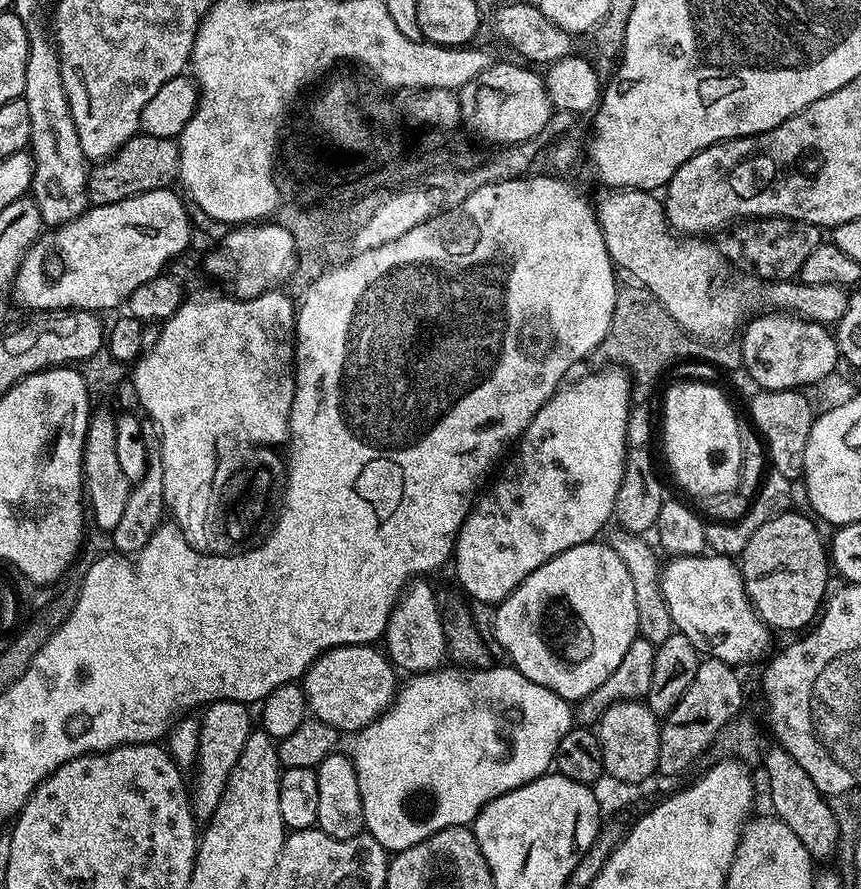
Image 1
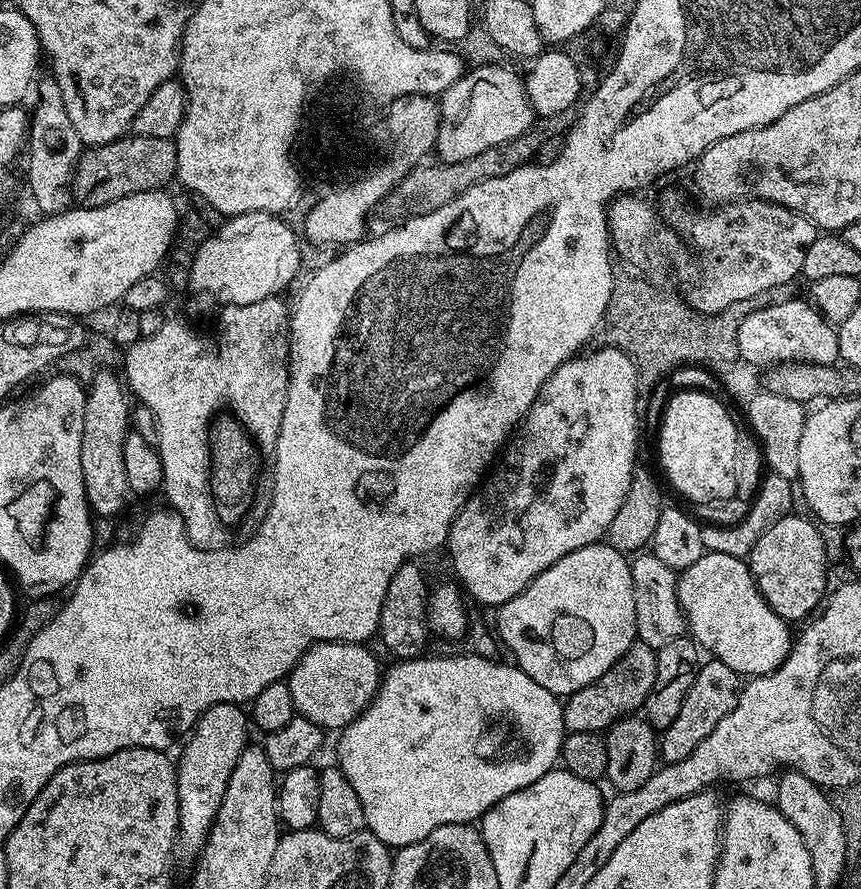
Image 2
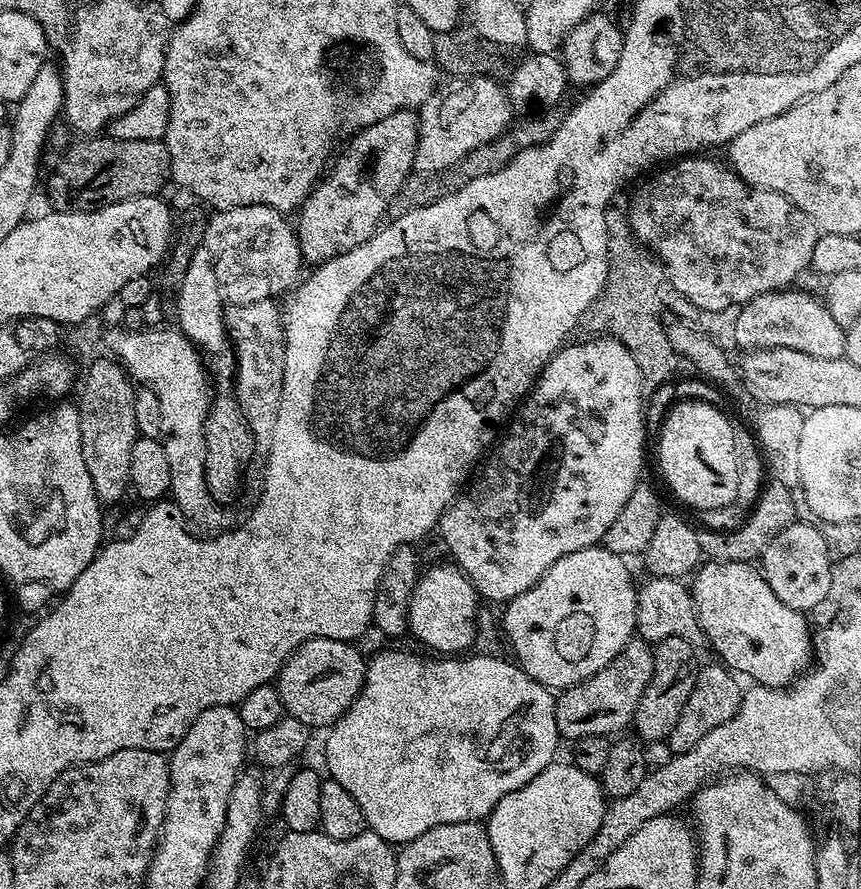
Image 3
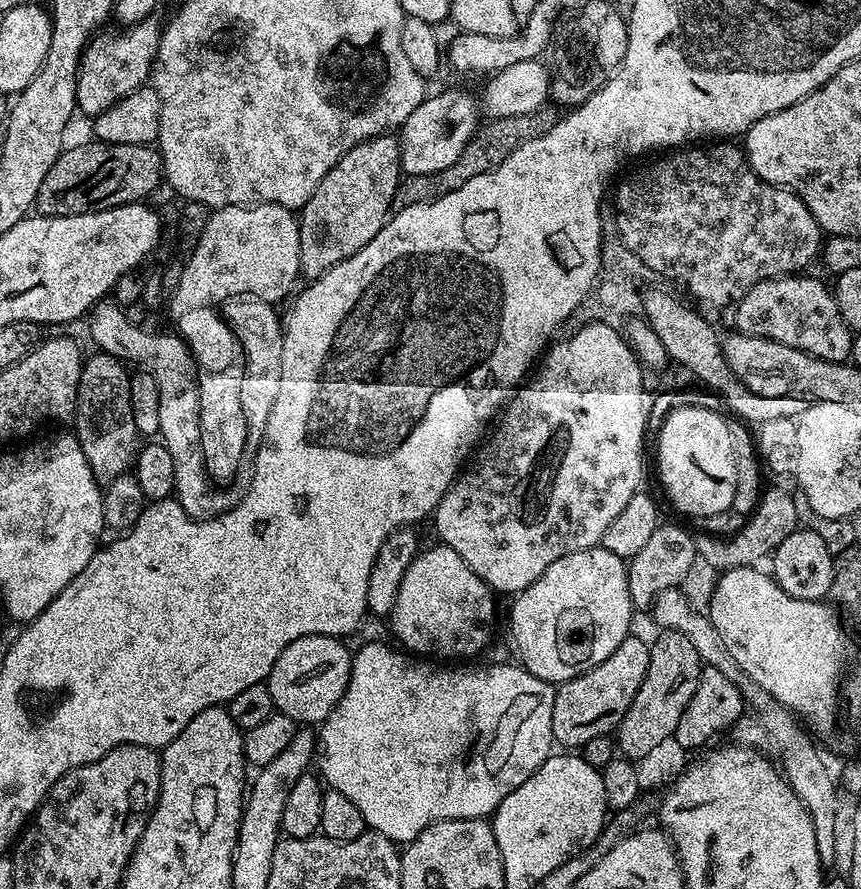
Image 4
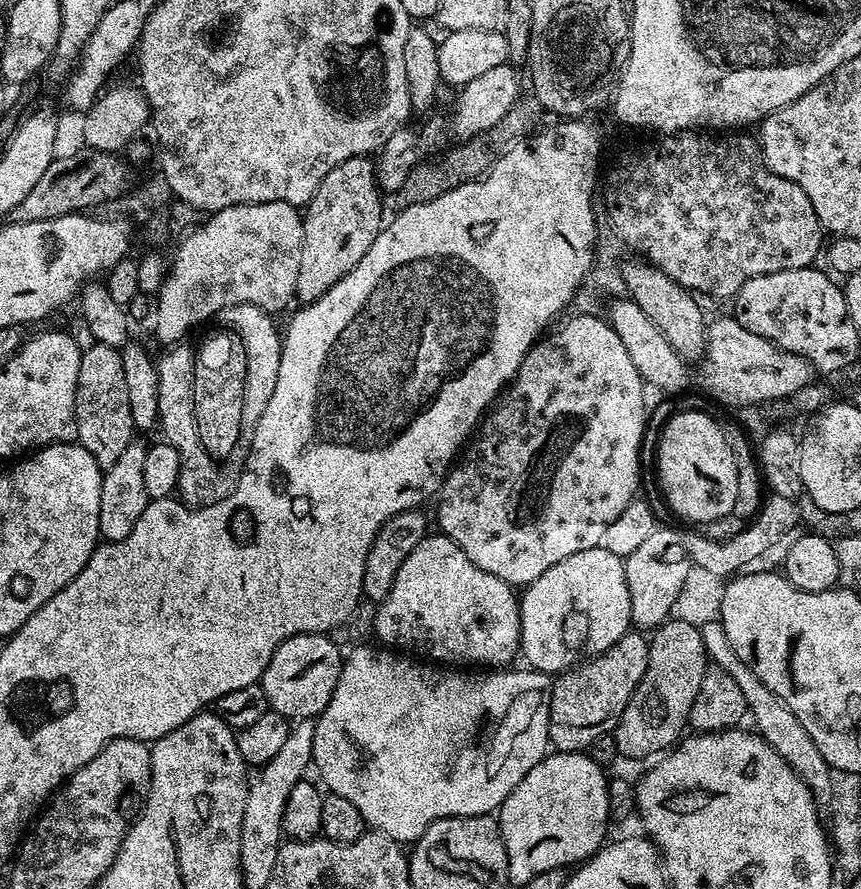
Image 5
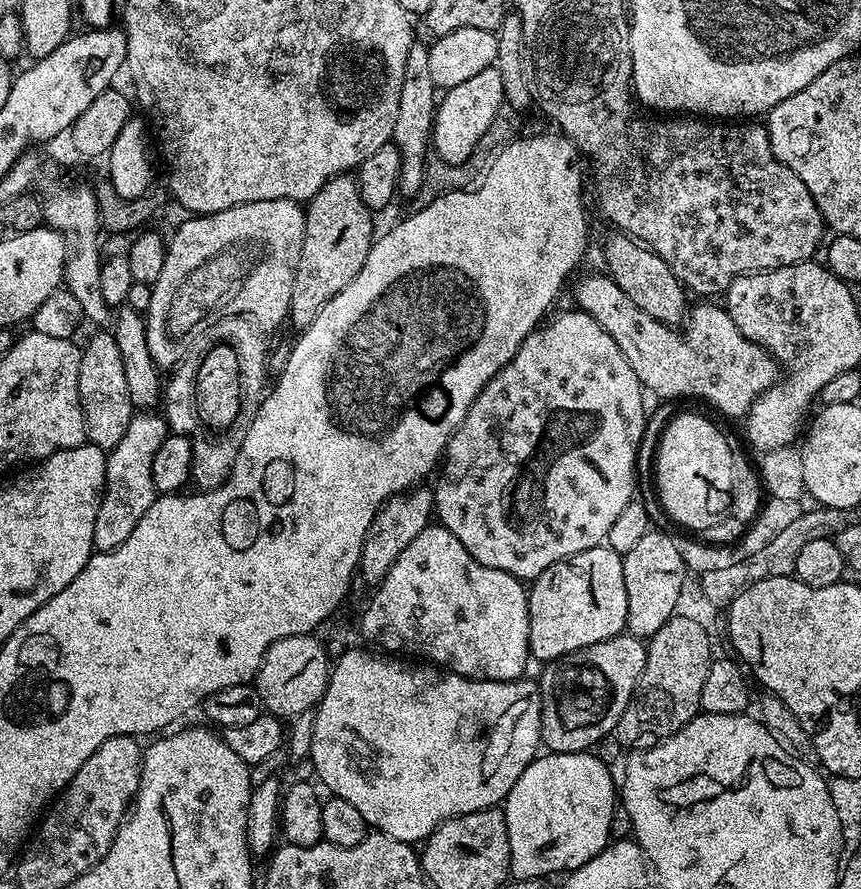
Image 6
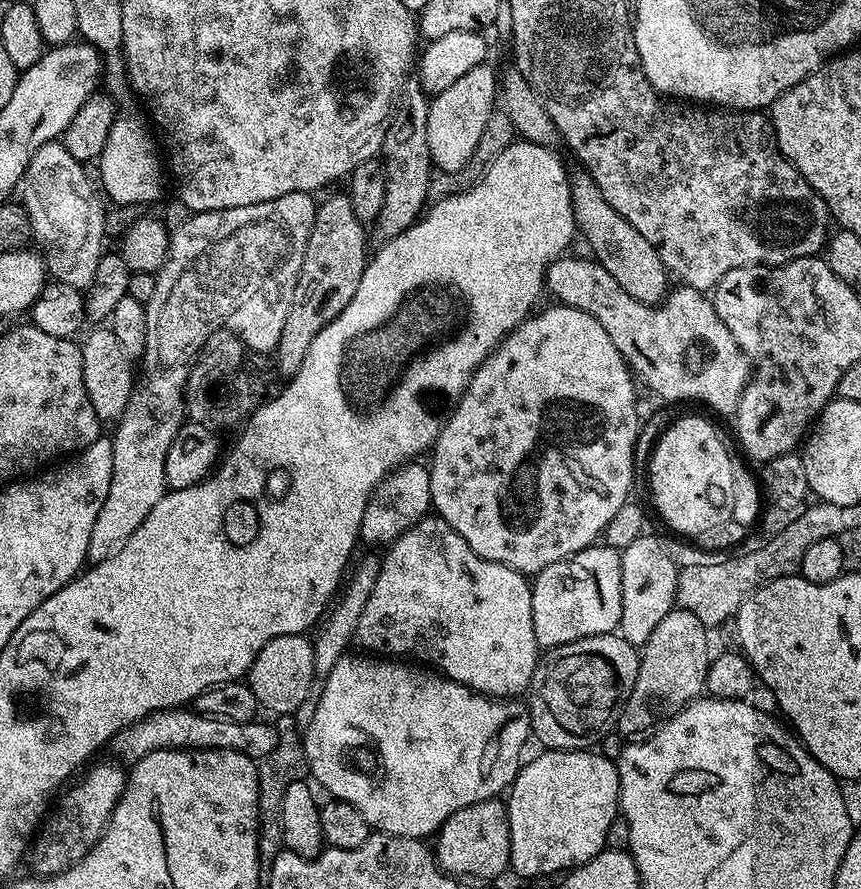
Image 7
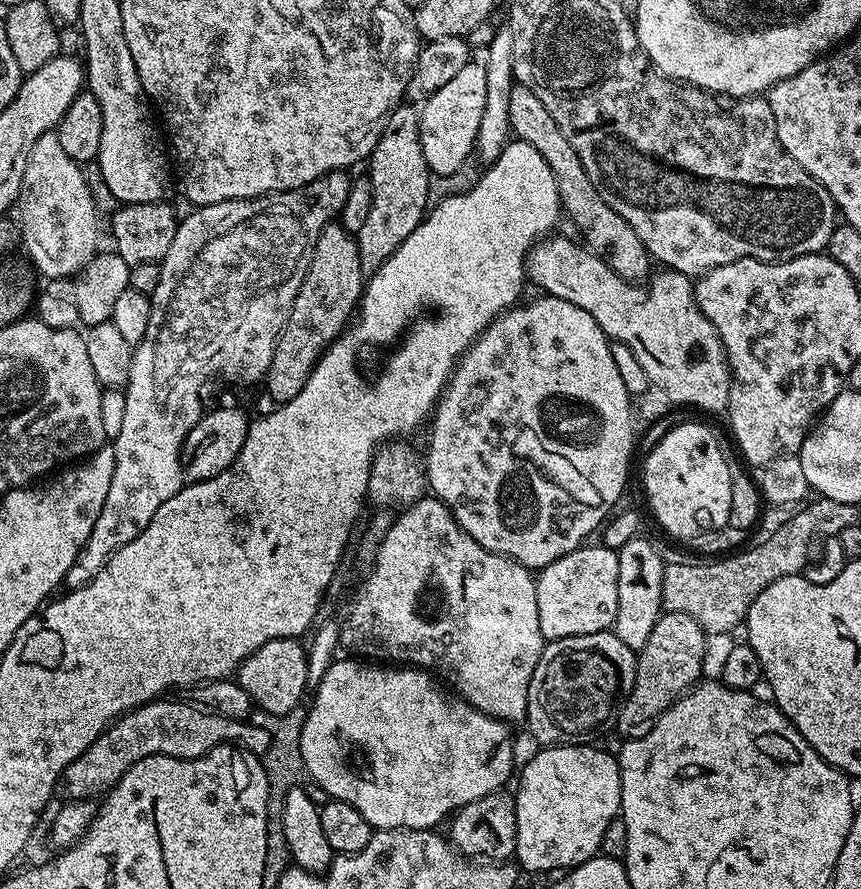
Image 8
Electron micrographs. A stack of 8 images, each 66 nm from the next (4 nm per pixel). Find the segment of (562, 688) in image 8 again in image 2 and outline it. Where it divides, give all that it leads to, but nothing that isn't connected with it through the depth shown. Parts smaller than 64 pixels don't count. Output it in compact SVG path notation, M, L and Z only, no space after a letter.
M640 639L602 674L590 686L582 686L574 695L563 701L564 705L564 726L569 733L590 731L603 733L612 727L617 720L624 717L631 717L639 713L644 707L650 690L654 690L654 674L658 674L658 662L656 661L656 649L646 646L646 642Z

